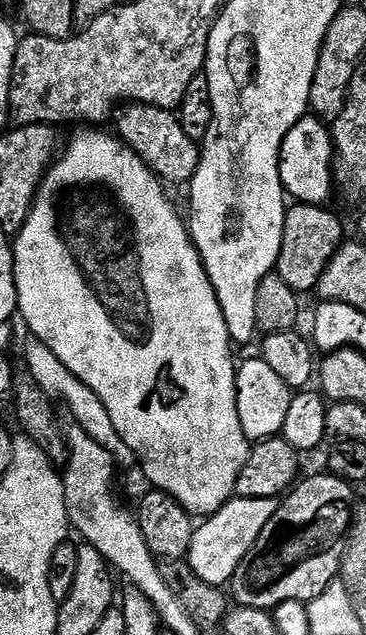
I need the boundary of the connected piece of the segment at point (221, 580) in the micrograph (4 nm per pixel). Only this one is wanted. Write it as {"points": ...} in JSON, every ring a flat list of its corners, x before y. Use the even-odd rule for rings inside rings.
{"points":[[233,497,221,510,208,516,196,528,193,541,190,542,190,553,186,557,188,566,193,569,197,577,209,584,222,587,230,584,237,566,256,543,261,530,265,529,269,518,276,512,278,504,276,498]]}

